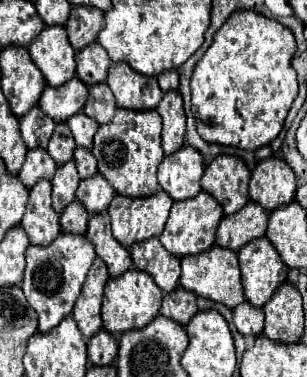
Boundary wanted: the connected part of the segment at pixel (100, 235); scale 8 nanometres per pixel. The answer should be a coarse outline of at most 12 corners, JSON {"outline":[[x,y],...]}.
{"outline":[[106,212],[90,216],[86,238],[112,278],[132,268]]}

